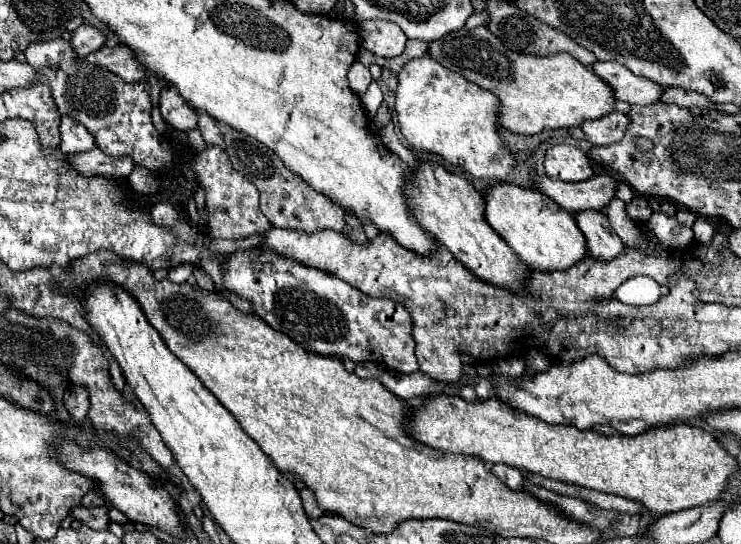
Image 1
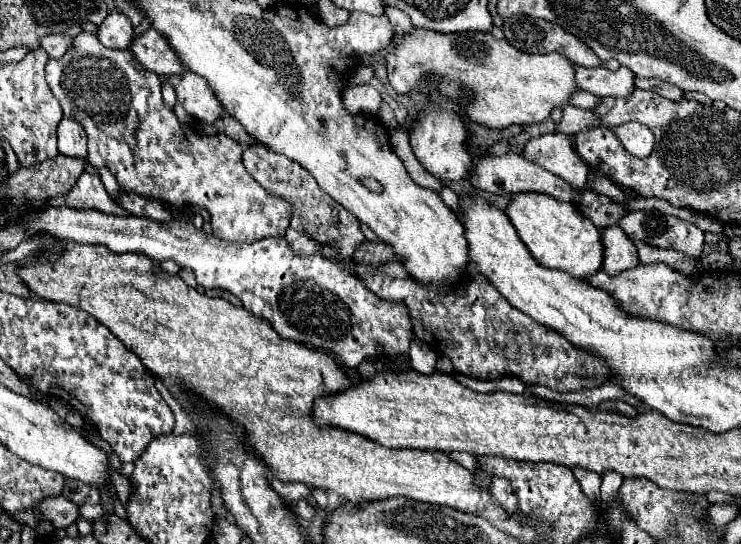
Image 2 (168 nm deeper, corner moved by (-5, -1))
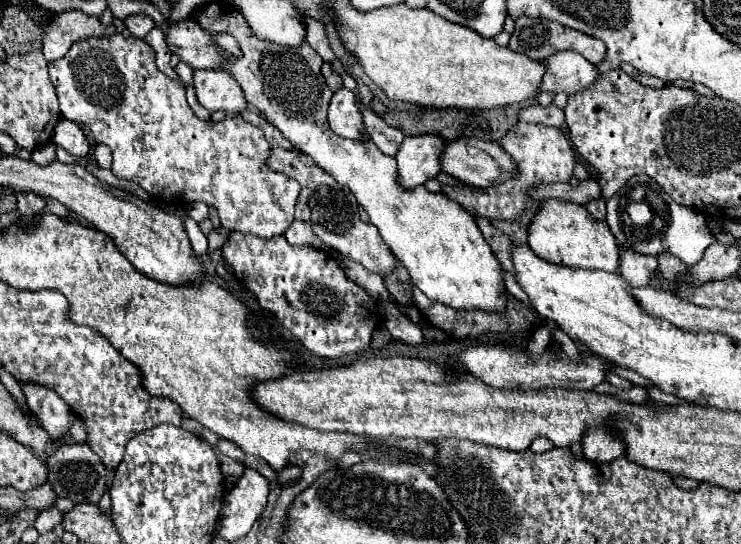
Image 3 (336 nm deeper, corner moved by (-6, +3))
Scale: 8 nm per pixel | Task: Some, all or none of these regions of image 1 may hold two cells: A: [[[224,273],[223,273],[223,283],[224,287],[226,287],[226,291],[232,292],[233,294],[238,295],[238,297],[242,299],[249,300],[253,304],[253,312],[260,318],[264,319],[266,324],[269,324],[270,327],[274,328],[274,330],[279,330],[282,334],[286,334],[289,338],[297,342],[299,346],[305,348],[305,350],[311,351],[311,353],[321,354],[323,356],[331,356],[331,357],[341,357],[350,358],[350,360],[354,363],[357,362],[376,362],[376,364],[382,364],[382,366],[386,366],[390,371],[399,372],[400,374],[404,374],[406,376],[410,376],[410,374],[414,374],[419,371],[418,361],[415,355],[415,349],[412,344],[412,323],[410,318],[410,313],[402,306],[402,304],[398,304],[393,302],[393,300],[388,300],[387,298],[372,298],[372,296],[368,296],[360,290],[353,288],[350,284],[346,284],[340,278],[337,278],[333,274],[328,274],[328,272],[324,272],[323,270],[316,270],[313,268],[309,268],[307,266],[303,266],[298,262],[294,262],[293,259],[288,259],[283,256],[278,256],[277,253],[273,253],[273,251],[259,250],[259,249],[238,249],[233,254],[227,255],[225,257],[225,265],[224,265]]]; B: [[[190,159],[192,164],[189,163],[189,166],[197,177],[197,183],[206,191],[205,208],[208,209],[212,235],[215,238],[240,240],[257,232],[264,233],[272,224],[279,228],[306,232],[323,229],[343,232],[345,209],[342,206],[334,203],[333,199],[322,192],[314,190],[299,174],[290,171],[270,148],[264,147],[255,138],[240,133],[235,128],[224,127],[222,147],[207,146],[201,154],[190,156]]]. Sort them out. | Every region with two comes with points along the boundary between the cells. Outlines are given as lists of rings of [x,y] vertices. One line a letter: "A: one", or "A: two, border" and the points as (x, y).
A: one
B: two, border (222, 147), (231, 166), (256, 188), (259, 210), (272, 223)

